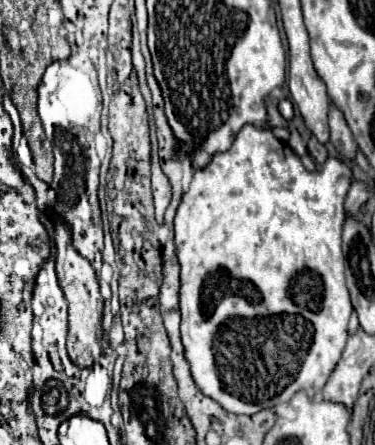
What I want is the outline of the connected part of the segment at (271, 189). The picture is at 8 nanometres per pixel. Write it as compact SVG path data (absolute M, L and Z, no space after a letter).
M243 126L235 136L233 146L227 152L215 154L211 164L205 170L197 170L189 190L183 194L181 204L174 218L174 241L177 258L181 264L181 290L179 290L179 310L181 310L181 344L185 348L185 358L191 366L191 376L197 388L213 398L221 408L233 414L257 414L261 410L273 408L287 402L295 392L305 390L309 398L321 392L333 368L337 366L345 342L347 342L347 324L353 312L349 302L349 292L345 286L345 258L341 254L341 228L345 222L343 202L351 186L351 170L337 158L327 158L321 172L307 172L300 158L281 142L271 128Z

